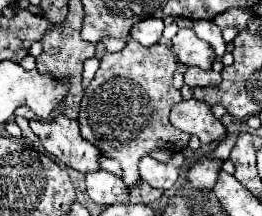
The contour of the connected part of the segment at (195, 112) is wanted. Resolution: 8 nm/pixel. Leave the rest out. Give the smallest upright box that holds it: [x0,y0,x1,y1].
[171,100,225,144]

